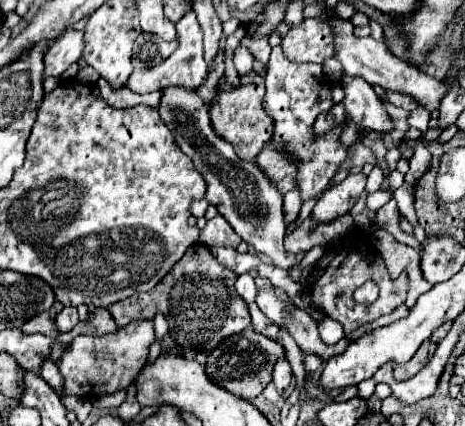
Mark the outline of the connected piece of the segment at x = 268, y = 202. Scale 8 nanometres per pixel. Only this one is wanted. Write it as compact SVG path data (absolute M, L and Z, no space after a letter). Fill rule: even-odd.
M167 86L161 94L157 112L165 126L173 132L179 148L193 160L197 170L203 174L207 182L207 202L217 208L217 212L231 224L231 228L257 252L269 256L275 266L283 270L291 270L299 266L305 252L287 254L283 250L283 236L285 236L285 224L283 224L283 196L277 192L277 188L267 180L267 176L253 164L241 160L233 146L219 138L209 124L207 104L195 90L185 90L181 86Z

